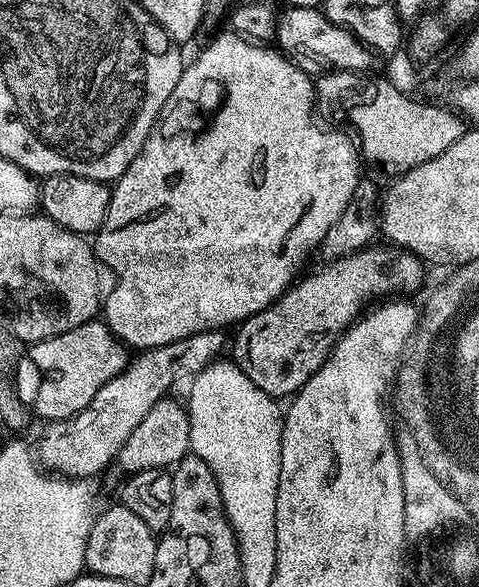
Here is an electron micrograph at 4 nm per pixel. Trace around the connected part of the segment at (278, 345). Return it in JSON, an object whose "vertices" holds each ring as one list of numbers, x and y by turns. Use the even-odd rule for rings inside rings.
{"vertices":[[369,245,354,255,328,262,322,266,322,271,317,271,306,279,298,278,271,306,255,313,236,328,237,340,234,343,232,340,231,343,232,362,236,363,239,369,243,369,243,373,247,373,247,377,251,377,251,381,255,381,259,389,263,389,263,393,274,397,296,395,301,386,325,364,326,357,333,352,338,339,362,314,366,306,364,303,371,295,379,295,395,287,420,285,422,260,411,252,402,251,392,245,375,246]]}

